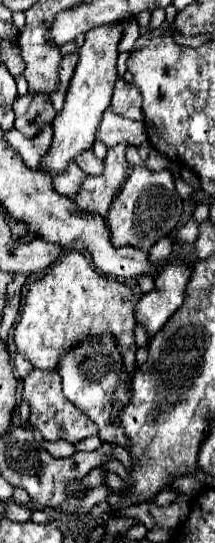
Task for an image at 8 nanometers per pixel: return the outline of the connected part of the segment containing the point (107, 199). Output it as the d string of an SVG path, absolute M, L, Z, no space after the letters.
M118 144L108 150L104 172L100 176L86 176L72 202L80 212L96 212L104 216L126 176L128 164L124 160L124 144Z

